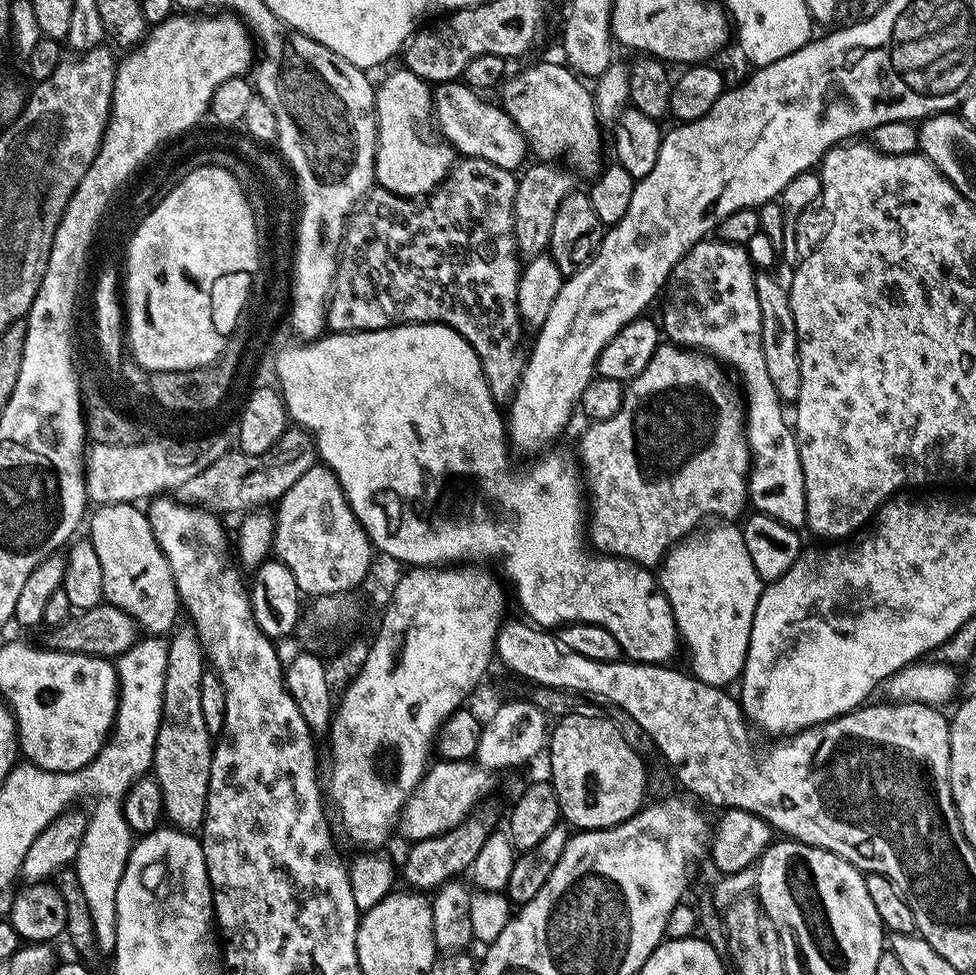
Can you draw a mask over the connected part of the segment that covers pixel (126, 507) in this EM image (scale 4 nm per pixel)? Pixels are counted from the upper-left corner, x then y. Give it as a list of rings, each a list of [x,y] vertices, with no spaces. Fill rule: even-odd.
[[[135,503],[114,504],[93,511],[90,539],[94,554],[102,565],[104,600],[120,608],[148,634],[173,631],[176,611],[182,605],[176,594],[174,578],[162,550],[152,533],[147,515]]]

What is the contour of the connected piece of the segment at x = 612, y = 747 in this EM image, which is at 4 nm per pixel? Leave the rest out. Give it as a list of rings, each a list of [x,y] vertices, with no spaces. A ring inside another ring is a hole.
[[[572,712],[555,721],[546,745],[546,757],[552,767],[550,783],[556,792],[560,815],[573,829],[593,832],[625,824],[645,807],[644,791],[648,772],[644,760],[620,733],[620,728],[604,716]]]

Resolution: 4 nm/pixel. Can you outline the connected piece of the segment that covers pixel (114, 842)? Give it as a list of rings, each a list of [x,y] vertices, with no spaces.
[[[112,804],[108,812],[100,808],[96,812],[96,817],[91,817],[88,828],[84,831],[84,841],[80,844],[80,853],[74,861],[76,873],[82,882],[82,891],[86,893],[86,902],[90,902],[90,914],[94,918],[96,931],[96,946],[101,953],[112,954],[116,950],[116,895],[133,843],[134,833],[128,827],[121,805]]]

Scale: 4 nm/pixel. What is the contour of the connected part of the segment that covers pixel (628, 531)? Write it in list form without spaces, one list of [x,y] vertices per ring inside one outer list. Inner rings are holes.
[[[671,342],[661,343],[655,354],[650,358],[646,370],[638,374],[633,380],[627,381],[624,388],[624,397],[620,409],[609,420],[597,420],[584,432],[580,440],[580,460],[584,463],[582,476],[588,479],[588,488],[592,491],[592,525],[587,525],[586,532],[592,535],[591,547],[597,553],[608,558],[619,558],[639,566],[659,565],[670,549],[681,543],[689,535],[688,532],[699,520],[707,516],[725,516],[725,521],[732,522],[736,515],[746,508],[748,494],[748,481],[746,477],[750,472],[750,449],[746,439],[746,424],[742,419],[742,408],[736,405],[734,397],[728,393],[728,384],[724,381],[725,369],[713,357],[701,354],[696,350],[689,350]]]

